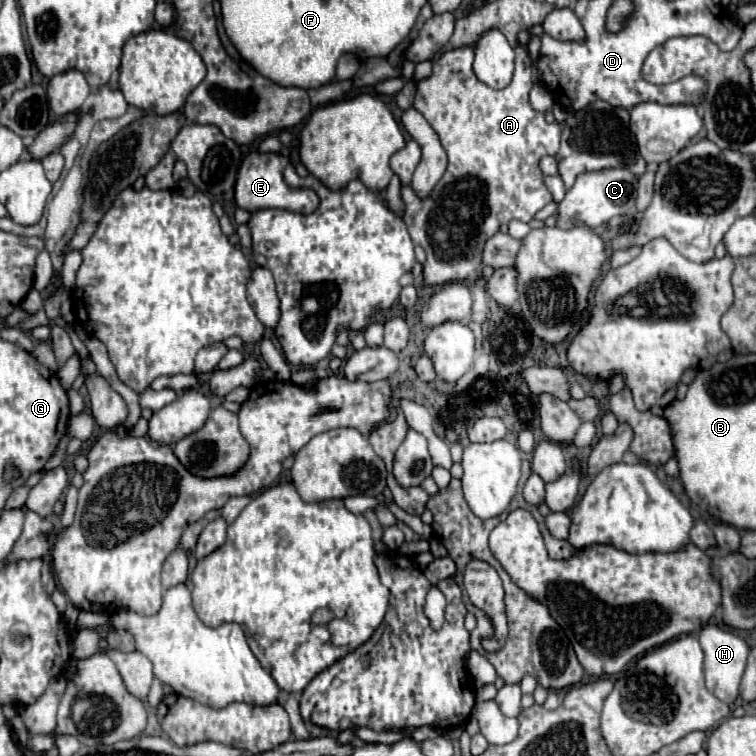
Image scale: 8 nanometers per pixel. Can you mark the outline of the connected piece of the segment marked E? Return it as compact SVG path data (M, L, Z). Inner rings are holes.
M250 152L238 172L236 204L248 212L256 212L258 208L280 208L280 210L290 210L290 212L298 212L298 214L312 214L318 208L320 200L312 190L306 190L306 188L292 190L286 186L284 178L282 178L282 166L286 162L288 160L282 158L280 154Z

